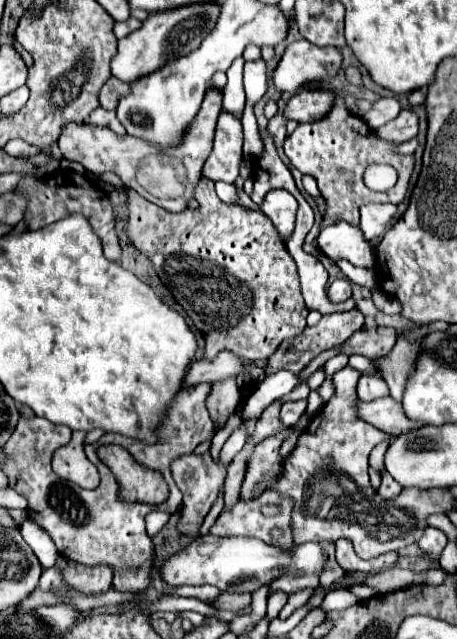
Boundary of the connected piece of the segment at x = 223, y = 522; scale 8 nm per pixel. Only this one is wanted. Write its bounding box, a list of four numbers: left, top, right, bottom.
[211,489,293,547]

